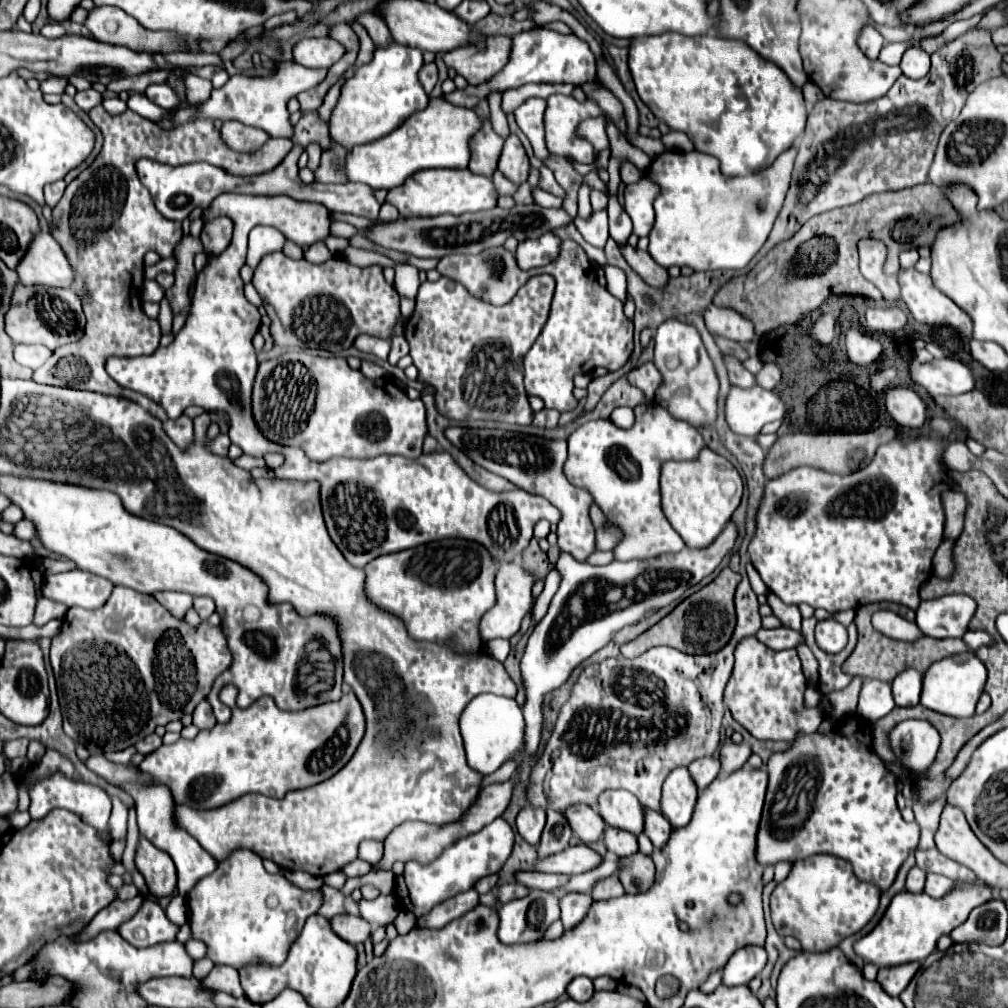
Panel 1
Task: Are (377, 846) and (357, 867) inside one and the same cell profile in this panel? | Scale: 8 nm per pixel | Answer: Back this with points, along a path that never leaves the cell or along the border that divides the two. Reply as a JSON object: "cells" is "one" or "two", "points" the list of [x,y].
{"cells":"two","points":[[357,858],[362,859],[362,861],[372,863]]}

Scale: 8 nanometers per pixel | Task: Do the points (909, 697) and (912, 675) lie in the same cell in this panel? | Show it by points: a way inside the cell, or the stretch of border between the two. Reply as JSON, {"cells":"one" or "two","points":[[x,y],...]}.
{"cells":"one","points":[[912,686]]}

